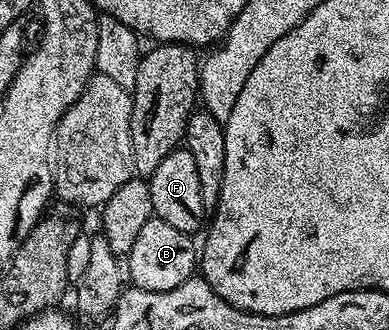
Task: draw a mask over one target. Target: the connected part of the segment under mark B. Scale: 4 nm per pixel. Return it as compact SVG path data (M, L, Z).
M159 219L148 220L135 237L135 246L127 254L127 276L132 287L143 290L175 290L187 282L199 268L199 244L190 233L175 230L168 222Z

